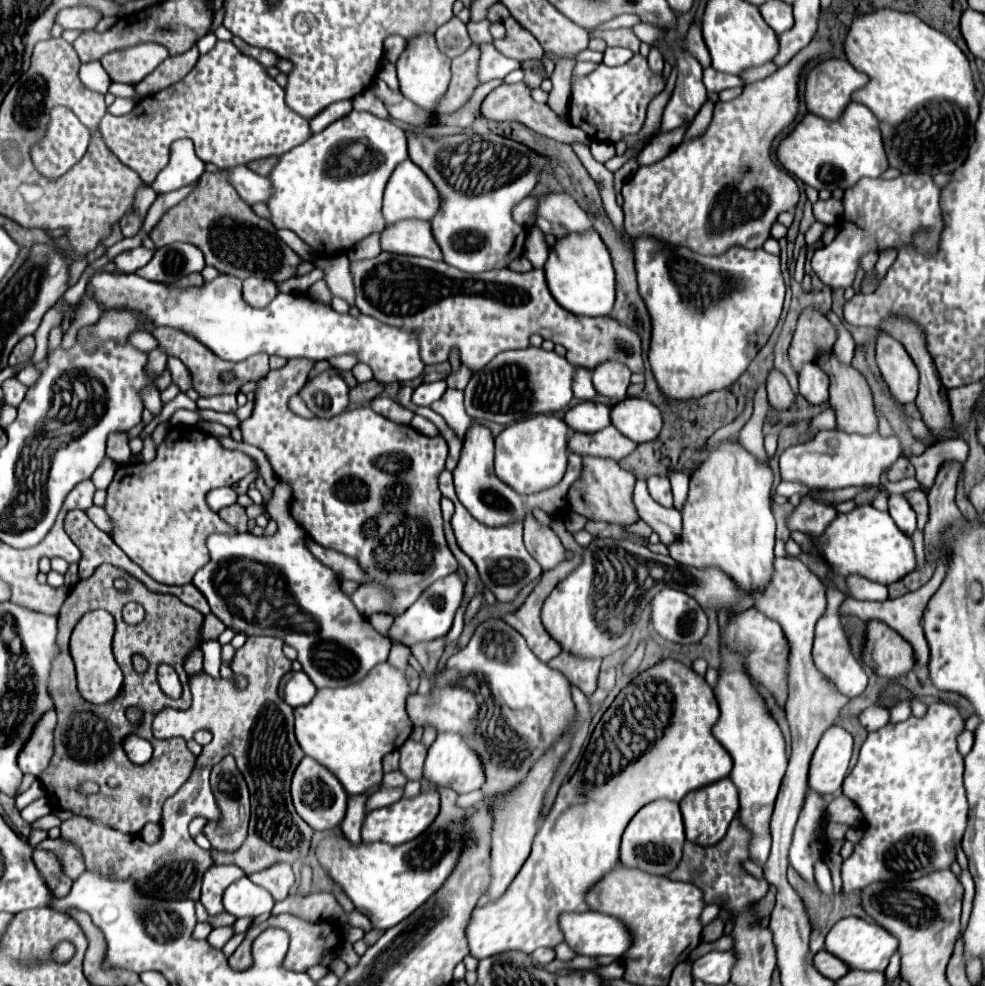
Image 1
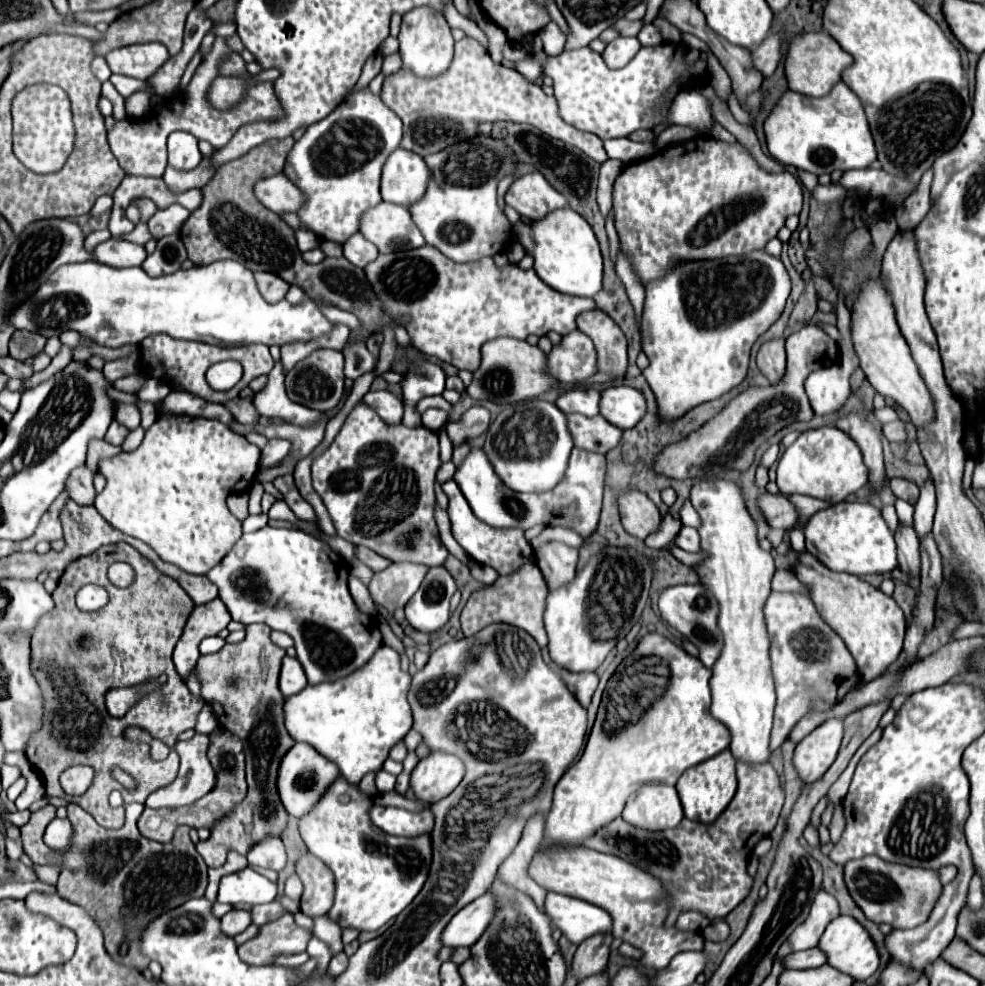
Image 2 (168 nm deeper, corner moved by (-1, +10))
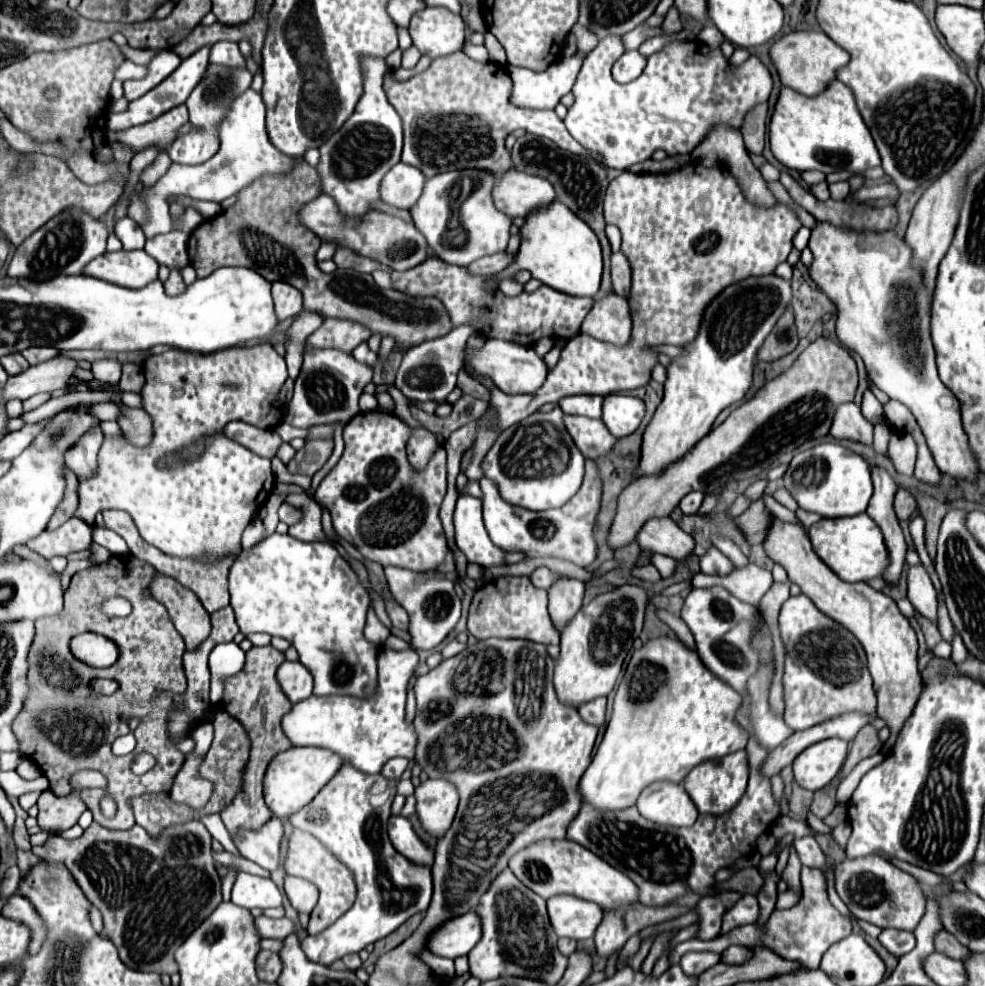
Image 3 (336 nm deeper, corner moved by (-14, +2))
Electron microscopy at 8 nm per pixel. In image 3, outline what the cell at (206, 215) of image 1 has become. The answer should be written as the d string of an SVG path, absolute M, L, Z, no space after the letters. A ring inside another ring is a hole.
M304 160L294 168L294 172L286 176L260 178L258 182L246 186L238 194L238 202L230 206L230 210L220 212L218 216L212 218L212 222L204 220L190 234L188 254L190 254L190 264L194 266L198 278L206 278L208 274L212 274L222 266L244 266L256 270L270 282L280 280L298 288L304 296L306 310L318 312L326 318L354 318L356 322L366 322L366 326L370 326L372 332L380 332L382 336L394 336L398 344L416 346L420 342L446 336L452 330L452 322L448 310L438 298L422 298L422 296L408 296L398 290L382 290L382 306L380 306L380 288L374 284L370 274L360 276L356 270L336 270L334 274L322 274L322 270L316 266L316 250L320 238L312 230L308 230L298 218L300 208L312 202L320 194L322 194L322 186L318 180L318 172Z

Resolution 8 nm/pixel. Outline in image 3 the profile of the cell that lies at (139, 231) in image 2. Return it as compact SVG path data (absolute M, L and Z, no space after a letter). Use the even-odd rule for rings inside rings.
M166 232L150 238L144 250L160 264L174 268L184 268L190 264L188 260L188 234L184 232Z

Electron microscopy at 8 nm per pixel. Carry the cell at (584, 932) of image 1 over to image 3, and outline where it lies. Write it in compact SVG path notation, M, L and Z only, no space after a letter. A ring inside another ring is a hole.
M554 896L546 900L546 906L554 932L564 938L592 938L598 924L602 922L600 906L582 898Z

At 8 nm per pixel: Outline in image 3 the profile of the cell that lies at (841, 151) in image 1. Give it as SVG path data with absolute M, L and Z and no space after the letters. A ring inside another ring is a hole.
M832 80L820 94L810 98L782 86L770 118L768 138L774 158L790 170L820 170L824 174L848 170L862 174L868 168L880 166L880 154L862 122L854 94L840 80Z

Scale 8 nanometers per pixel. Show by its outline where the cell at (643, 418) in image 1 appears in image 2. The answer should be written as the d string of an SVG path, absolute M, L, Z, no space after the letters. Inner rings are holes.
M611 386L601 392L601 414L607 422L621 426L621 430L633 428L647 412L645 396L631 386Z

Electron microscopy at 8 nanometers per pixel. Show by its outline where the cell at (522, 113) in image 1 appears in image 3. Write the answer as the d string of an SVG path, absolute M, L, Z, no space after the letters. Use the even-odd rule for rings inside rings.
M464 52L436 58L426 72L404 82L394 78L394 70L388 70L384 74L384 92L402 118L402 162L422 170L426 178L466 168L504 174L512 166L504 142L518 128L544 136L562 150L586 156L586 150L574 142L554 110L522 110L510 106L510 76L506 76L506 68L492 62L474 62Z

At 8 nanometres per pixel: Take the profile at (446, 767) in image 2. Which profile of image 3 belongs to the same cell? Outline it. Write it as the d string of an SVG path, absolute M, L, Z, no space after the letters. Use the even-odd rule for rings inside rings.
M426 780L416 788L414 798L422 828L434 838L442 838L450 828L458 806L458 792L454 786L440 780Z

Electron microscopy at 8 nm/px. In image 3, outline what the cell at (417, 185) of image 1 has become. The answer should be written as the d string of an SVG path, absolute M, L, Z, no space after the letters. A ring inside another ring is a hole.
M404 162L396 164L380 184L380 198L396 208L410 208L420 198L424 188L424 176L414 166L406 166Z

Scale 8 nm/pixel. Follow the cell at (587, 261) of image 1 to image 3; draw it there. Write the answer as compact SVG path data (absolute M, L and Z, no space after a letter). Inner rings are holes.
M554 200L548 206L530 210L530 216L524 218L524 226L520 228L520 250L514 262L492 278L492 284L498 286L504 278L514 276L520 270L528 270L532 278L564 294L594 296L600 288L602 276L600 242L596 234L590 230L590 226L586 226L586 222L582 222L562 202Z

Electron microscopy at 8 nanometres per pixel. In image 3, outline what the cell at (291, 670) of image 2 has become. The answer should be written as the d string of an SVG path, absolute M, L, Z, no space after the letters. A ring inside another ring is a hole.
M284 660L276 672L276 680L292 704L312 696L312 676L300 662Z

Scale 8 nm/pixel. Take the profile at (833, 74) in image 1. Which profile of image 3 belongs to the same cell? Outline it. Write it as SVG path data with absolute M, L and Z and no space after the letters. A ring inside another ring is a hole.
M800 30L790 32L782 38L778 38L770 46L770 60L780 76L780 82L788 88L794 88L796 92L804 96L816 96L826 88L830 80L834 80L836 70L850 62L850 56L846 50L836 46L824 32L820 30Z

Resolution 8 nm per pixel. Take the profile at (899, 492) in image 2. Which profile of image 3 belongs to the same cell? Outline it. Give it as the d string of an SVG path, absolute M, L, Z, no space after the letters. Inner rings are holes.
M900 488L896 492L896 498L894 498L894 512L896 512L898 520L910 520L910 516L912 516L914 510L916 510L914 496L908 490Z

